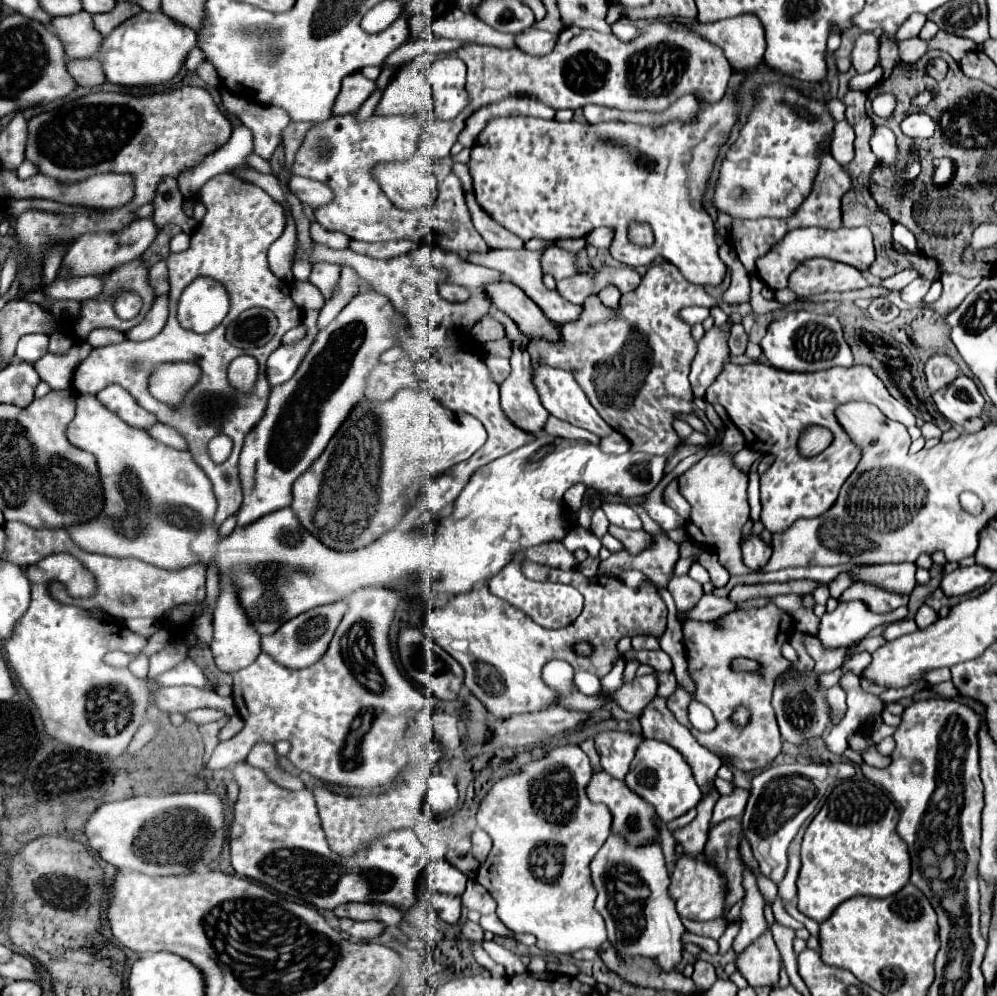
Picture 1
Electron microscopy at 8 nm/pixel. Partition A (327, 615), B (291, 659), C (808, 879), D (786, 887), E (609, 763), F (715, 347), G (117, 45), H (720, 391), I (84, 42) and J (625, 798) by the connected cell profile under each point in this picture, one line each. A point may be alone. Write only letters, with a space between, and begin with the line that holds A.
A B
C
D
E
F
G
H
I
J

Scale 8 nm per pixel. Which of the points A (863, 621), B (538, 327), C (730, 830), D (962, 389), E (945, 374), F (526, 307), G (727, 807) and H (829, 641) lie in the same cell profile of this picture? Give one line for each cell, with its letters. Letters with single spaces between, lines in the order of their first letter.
A H
B F
C
D
E
G

